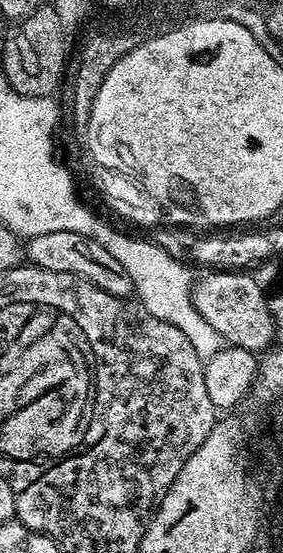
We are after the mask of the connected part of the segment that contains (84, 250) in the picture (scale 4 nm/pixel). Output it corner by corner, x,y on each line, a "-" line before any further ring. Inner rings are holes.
53,230
53,234
37,234
30,237
25,244
25,256
26,259
27,256
31,259
28,261
34,267
79,276
114,296
127,298
135,291
129,274
125,274
125,266
121,266
121,262
117,262
117,258
113,258
113,254
109,254
109,250
101,246
101,242
85,234
73,234
73,230

